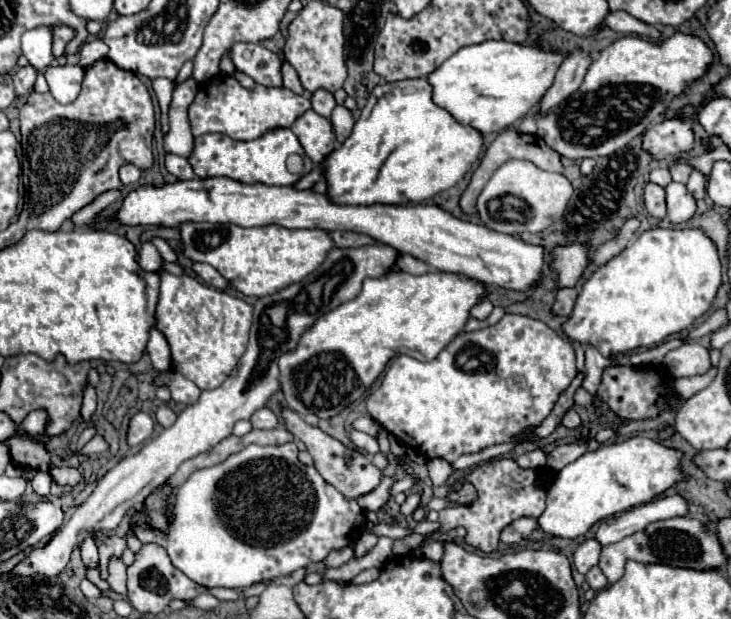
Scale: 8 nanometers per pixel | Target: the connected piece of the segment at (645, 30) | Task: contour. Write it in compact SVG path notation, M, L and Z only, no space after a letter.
M614 12L614 14L608 14L602 22L604 28L610 28L614 32L620 32L620 34L638 34L638 36L652 36L652 38L658 38L658 30L652 28L652 26L646 26L644 22L638 22L636 18L630 18L630 14L626 12Z

